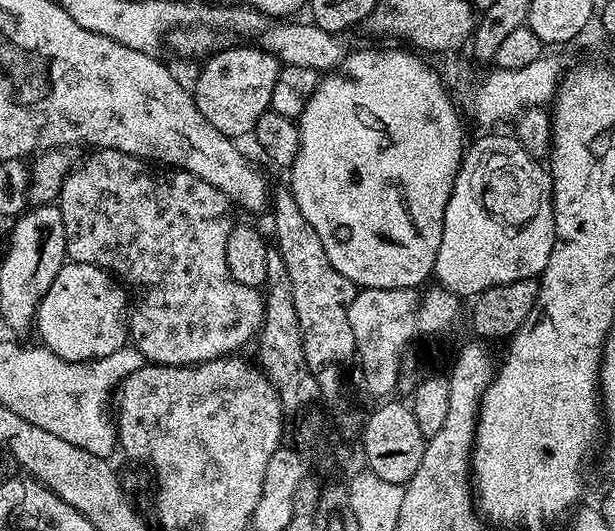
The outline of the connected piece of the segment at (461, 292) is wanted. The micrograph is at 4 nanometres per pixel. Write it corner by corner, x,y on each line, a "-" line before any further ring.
488,132
485,138
480,138
476,143
469,145
464,151
464,159
460,161
460,167
454,180
454,188
450,200
446,204
446,216
442,224
442,244
438,248
436,257
436,269
434,278
445,290
455,294
461,300
475,299
477,294
486,292
498,284
510,284
511,282
526,282
539,279
543,274
546,264
550,260
550,252
554,248
556,233
554,232
554,208
552,207
552,175
539,161
531,158
519,144
519,141
511,133
496,134
500,132

